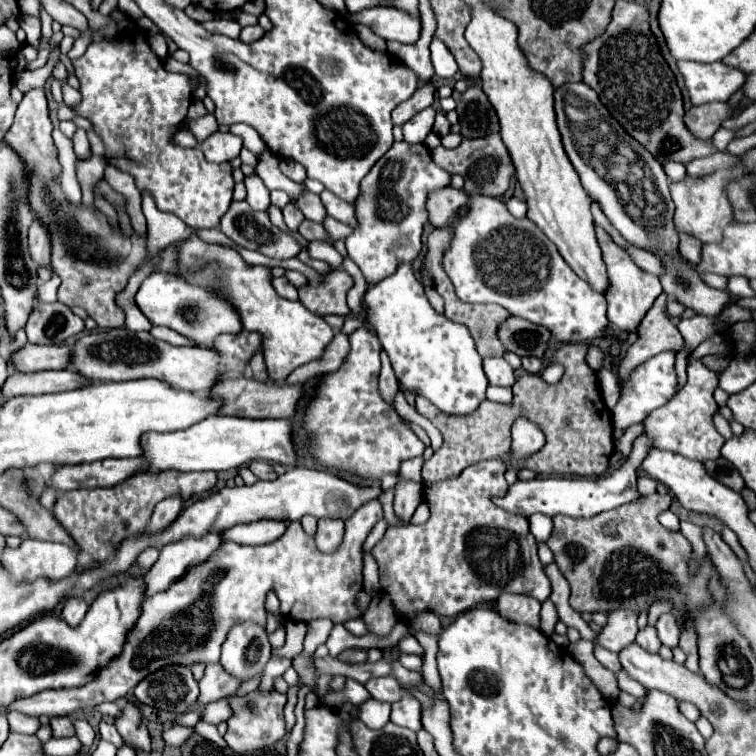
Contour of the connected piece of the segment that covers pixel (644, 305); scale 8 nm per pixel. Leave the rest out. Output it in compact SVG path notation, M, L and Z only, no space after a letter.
M597 226L597 238L599 238L599 246L603 250L603 262L607 264L607 272L609 272L609 290L605 292L607 298L607 318L609 318L609 326L617 328L621 332L635 332L645 316L645 312L653 306L655 298L663 292L661 288L661 280L655 274L649 274L645 270L641 270L631 256L627 254L627 250L619 248L609 236L607 232Z

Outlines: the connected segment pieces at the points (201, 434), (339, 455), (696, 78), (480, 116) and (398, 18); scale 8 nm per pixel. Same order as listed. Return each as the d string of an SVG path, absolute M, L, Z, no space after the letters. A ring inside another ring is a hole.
M207 416L201 422L167 434L143 434L143 454L139 460L147 462L141 474L159 474L165 470L229 470L249 464L251 460L279 462L295 466L295 454L291 444L289 420L251 420L235 416Z
M365 326L349 334L349 352L335 372L317 376L313 396L303 414L309 456L333 470L351 472L369 482L379 482L385 474L397 474L401 462L421 456L425 444L409 428L395 408L379 398L377 378L381 370L381 342Z
M683 60L677 64L681 74L685 76L685 84L695 106L713 102L713 100L729 100L731 94L745 84L747 74L739 68L727 66L723 62L693 62Z
M469 86L463 94L453 92L463 138L479 138L499 132L499 122L493 106L479 86Z
M367 8L357 14L351 14L349 18L353 24L363 24L371 28L377 36L381 36L387 42L395 40L401 44L415 44L419 40L421 22L407 14L401 14L401 10L395 8Z

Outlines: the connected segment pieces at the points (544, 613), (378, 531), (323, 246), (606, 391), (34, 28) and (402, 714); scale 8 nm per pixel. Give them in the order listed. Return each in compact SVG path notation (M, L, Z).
M547 599L541 604L540 617L540 631L545 632L547 636L551 636L553 628L555 628L555 622L558 621L558 615L551 600Z
M381 519L374 527L373 530L369 533L366 541L363 545L363 551L369 552L372 548L383 538L385 531L388 528L388 524L385 519Z
M313 240L313 242L309 242L307 244L307 254L309 254L309 258L325 260L334 269L341 268L343 257L333 245L325 242L325 240Z
M601 368L597 378L599 378L599 388L601 388L604 404L611 411L619 400L619 378L607 368Z
M21 16L21 28L27 34L27 42L38 50L41 48L39 38L41 34L41 18L33 18L33 16Z
M403 696L399 702L393 704L391 722L419 732L421 730L421 704L413 696Z

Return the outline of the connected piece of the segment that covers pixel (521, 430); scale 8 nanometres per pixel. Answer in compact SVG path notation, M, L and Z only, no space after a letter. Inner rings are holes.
M519 418L513 424L513 446L511 446L511 458L527 458L535 450L543 446L545 438L543 432L537 428L537 424Z

